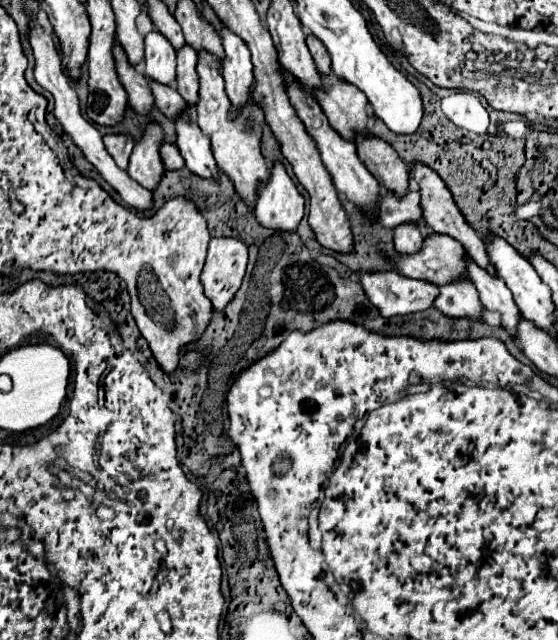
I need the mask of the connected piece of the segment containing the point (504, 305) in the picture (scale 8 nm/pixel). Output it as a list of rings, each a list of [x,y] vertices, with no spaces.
[[[468,259],[468,271],[474,287],[480,293],[480,301],[486,311],[498,311],[502,315],[502,327],[508,331],[512,339],[516,339],[516,327],[520,321],[520,311],[512,301],[512,291],[504,285],[500,277],[490,275],[486,269],[480,269],[472,259]]]

